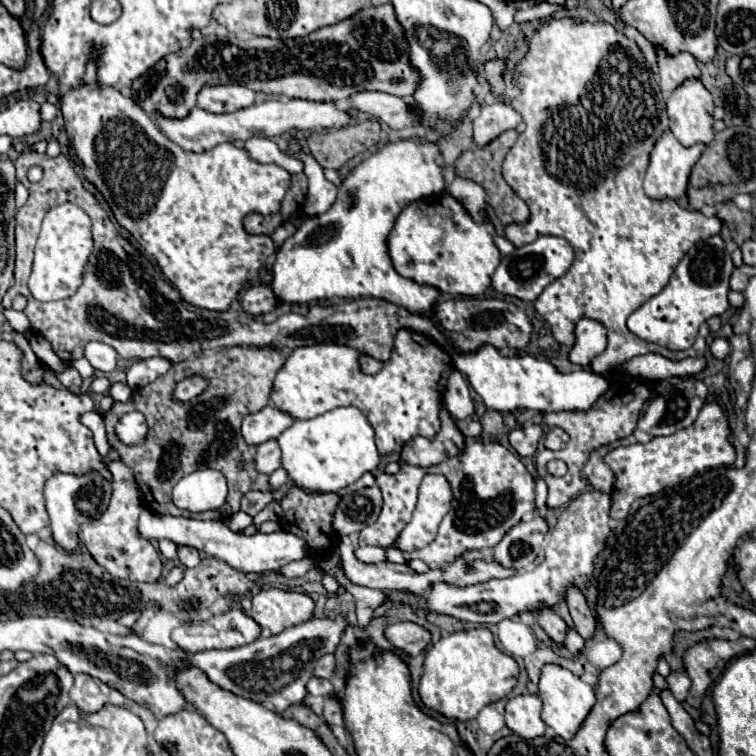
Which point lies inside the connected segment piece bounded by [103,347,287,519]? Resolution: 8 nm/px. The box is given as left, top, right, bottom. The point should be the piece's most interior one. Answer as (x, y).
(205, 433)

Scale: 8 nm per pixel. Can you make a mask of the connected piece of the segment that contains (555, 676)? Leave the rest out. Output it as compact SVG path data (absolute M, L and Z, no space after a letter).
M547 663L543 665L541 677L539 677L539 697L543 701L541 719L549 727L553 727L557 735L561 735L563 739L569 739L573 737L573 733L577 733L577 729L581 727L581 721L585 721L585 717L589 715L589 709L593 707L593 701L595 701L595 691L591 685L581 681L569 669Z

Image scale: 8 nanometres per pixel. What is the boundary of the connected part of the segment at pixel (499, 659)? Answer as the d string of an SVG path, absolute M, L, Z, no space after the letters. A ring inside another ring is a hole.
M479 627L457 631L439 639L427 651L419 683L419 697L425 707L449 719L469 721L475 719L485 705L507 697L517 683L517 675L519 667L515 659L495 647L493 633L489 629Z

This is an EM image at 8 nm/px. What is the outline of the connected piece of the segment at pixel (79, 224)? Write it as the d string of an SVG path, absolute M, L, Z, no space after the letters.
M73 203L53 207L43 219L43 227L35 245L35 261L29 277L31 295L39 301L57 301L77 293L77 289L83 283L83 273L91 249L93 249L93 237L91 237L89 215Z

